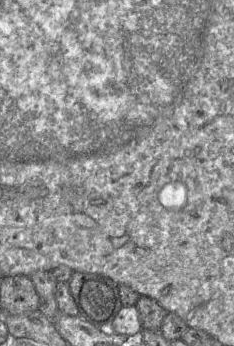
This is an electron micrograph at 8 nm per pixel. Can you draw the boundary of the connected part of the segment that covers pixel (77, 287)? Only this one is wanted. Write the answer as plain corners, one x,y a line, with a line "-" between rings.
77,271
67,283
79,317
99,330
111,324
122,307
117,283
98,274

